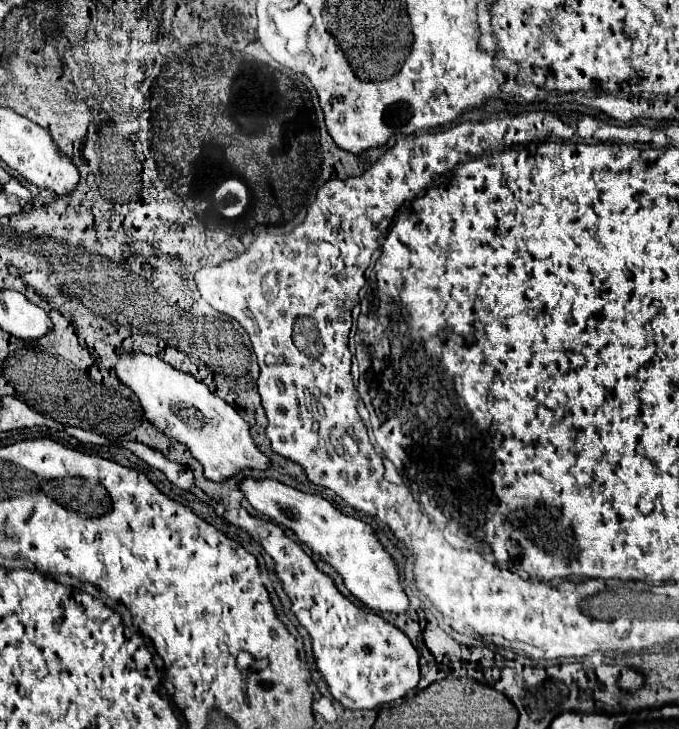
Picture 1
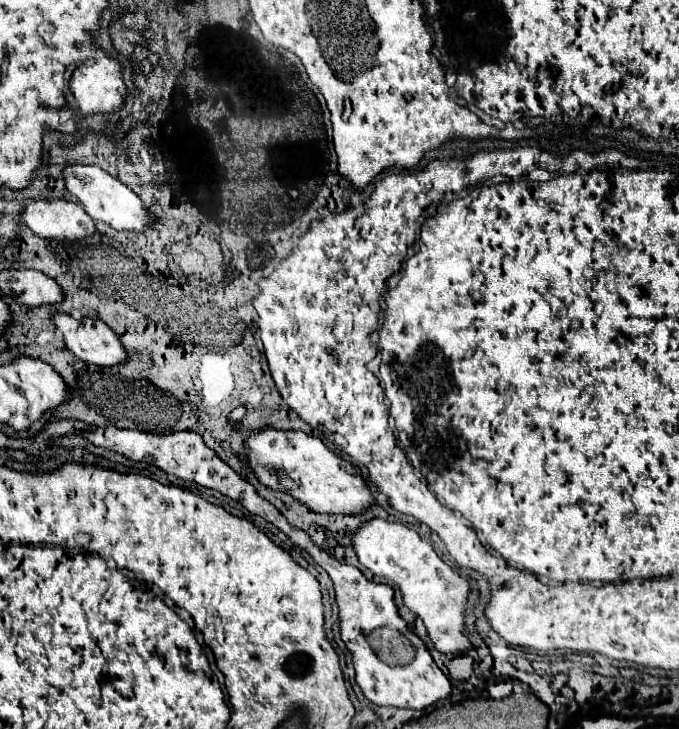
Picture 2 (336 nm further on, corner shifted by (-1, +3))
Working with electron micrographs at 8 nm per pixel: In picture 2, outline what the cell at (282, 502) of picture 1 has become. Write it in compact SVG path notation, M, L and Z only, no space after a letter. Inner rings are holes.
M374 518L354 532L354 550L366 568L398 584L404 604L424 620L432 642L442 654L460 654L472 650L470 636L464 630L464 610L468 604L470 584L464 576L442 562L434 548L412 528Z

